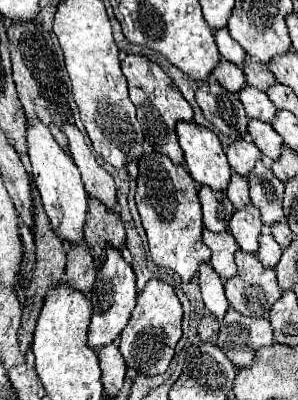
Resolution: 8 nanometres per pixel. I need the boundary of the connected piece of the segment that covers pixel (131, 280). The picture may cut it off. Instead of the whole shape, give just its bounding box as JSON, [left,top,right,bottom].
[88,245,136,351]

